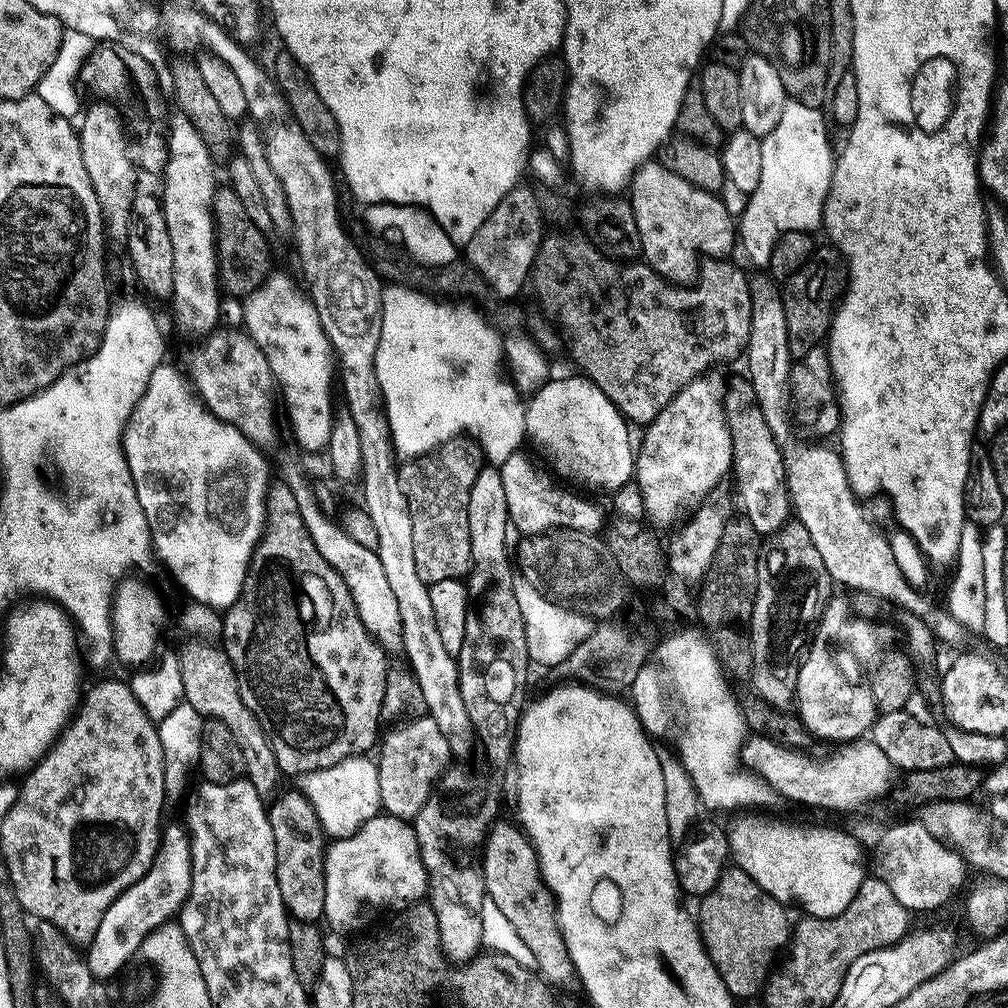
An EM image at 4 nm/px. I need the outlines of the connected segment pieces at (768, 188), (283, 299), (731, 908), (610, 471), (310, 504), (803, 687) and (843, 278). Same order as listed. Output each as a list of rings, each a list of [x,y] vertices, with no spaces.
[[[789,98],[782,106],[778,126],[760,141],[762,174],[756,189],[745,199],[748,201],[744,204],[744,213],[738,216],[738,244],[762,270],[767,269],[770,254],[782,234],[812,234],[824,223],[824,203],[836,169],[836,156],[828,141],[829,121],[820,111],[819,107],[811,108],[801,100]]]
[[[270,274],[264,284],[258,286],[250,295],[243,297],[244,323],[248,335],[265,355],[272,371],[275,387],[284,395],[284,404],[288,407],[288,420],[292,423],[292,436],[308,452],[323,453],[328,446],[334,421],[332,414],[332,384],[334,388],[334,364],[328,338],[322,330],[320,319],[311,299],[301,285],[288,276]]]
[[[735,866],[725,867],[714,890],[704,895],[699,904],[700,941],[722,982],[726,982],[726,990],[734,998],[755,997],[763,989],[778,953],[791,937],[793,925],[788,924],[789,909]]]
[[[584,374],[575,375],[564,376],[561,380],[549,379],[530,396],[525,410],[526,440],[529,445],[532,443],[544,455],[543,463],[561,481],[579,486],[581,489],[593,488],[596,492],[611,494],[618,491],[622,485],[629,483],[636,471],[634,440],[632,444],[632,436],[628,433],[630,424],[617,411],[614,404],[598,390],[593,380],[588,379]]]
[[[286,461],[280,468],[279,479],[286,486],[290,486],[290,491],[298,502],[298,514],[302,514],[306,522],[306,530],[314,546],[318,546],[318,554],[322,554],[322,558],[326,558],[326,562],[334,566],[334,570],[338,570],[342,582],[346,582],[346,590],[350,590],[350,598],[354,600],[358,618],[362,618],[364,629],[379,642],[385,653],[399,653],[402,649],[402,618],[398,614],[398,601],[394,599],[394,594],[390,590],[378,554],[372,550],[366,550],[361,543],[350,538],[337,521],[336,524],[332,521],[331,515],[320,509],[314,498],[313,481],[308,480],[307,474],[300,469],[298,461]]]
[[[839,594],[833,595],[829,599],[828,605],[824,607],[824,613],[819,622],[816,623],[816,632],[812,636],[812,643],[808,646],[808,651],[804,654],[804,661],[800,663],[800,669],[798,670],[798,686],[796,687],[796,699],[794,701],[795,711],[798,713],[798,719],[801,725],[811,733],[813,737],[818,741],[820,740],[836,740],[832,742],[851,742],[854,740],[859,740],[871,729],[872,723],[875,722],[878,709],[874,698],[872,697],[872,686],[871,683],[866,679],[866,672],[864,676],[864,664],[869,664],[869,666],[875,665],[879,661],[882,655],[882,647],[880,648],[880,640],[876,637],[876,628],[868,620],[863,620],[860,616],[855,616],[852,613],[852,608],[848,605],[848,600],[844,596],[839,596]]]
[[[834,246],[817,247],[812,256],[793,276],[789,276],[782,288],[786,310],[786,338],[790,338],[790,354],[798,358],[806,350],[817,347],[827,337],[832,318],[844,295],[850,279],[848,265]]]

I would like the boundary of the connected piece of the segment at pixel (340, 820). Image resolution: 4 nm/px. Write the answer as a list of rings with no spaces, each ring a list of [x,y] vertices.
[[[367,755],[351,756],[334,766],[306,772],[298,780],[298,791],[314,806],[325,837],[341,840],[354,835],[370,818],[381,815],[376,760]]]

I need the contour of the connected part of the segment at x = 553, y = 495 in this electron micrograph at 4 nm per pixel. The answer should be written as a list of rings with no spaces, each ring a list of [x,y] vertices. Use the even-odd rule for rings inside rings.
[[[520,450],[514,452],[498,466],[502,474],[502,487],[506,489],[508,518],[515,531],[517,528],[520,534],[531,534],[569,528],[596,534],[605,527],[604,512],[594,501],[583,500],[579,491],[569,490],[551,471],[545,470],[539,463],[536,465],[523,454]]]

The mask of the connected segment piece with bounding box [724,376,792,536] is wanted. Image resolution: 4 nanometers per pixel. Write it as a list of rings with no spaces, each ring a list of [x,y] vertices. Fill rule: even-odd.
[[[740,376],[727,385],[724,396],[724,415],[732,436],[732,479],[743,506],[742,514],[761,536],[772,536],[789,523],[791,500],[785,482],[783,451],[770,434],[770,428],[756,404],[752,386]]]

